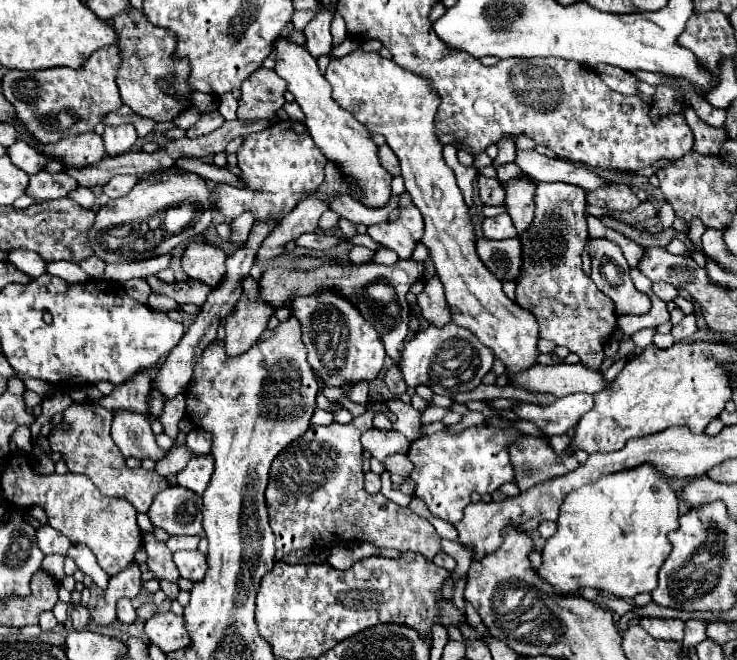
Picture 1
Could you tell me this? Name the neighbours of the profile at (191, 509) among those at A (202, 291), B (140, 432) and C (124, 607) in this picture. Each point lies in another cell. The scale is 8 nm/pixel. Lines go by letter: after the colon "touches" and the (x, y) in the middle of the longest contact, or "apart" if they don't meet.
A: apart
B: apart
C: apart

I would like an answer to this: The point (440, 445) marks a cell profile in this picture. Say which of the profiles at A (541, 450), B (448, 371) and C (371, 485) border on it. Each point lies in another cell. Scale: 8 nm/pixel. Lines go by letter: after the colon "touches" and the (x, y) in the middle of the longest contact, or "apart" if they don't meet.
A: touches (509, 456)
B: apart
C: apart

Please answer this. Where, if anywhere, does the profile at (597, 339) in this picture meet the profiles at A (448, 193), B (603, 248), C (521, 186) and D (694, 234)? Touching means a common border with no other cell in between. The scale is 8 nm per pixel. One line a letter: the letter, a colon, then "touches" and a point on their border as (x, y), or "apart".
A: touches (532, 314)
B: touches (604, 294)
C: touches (533, 210)
D: apart

